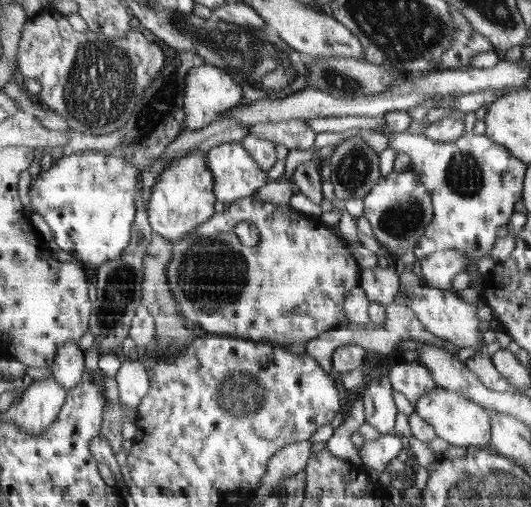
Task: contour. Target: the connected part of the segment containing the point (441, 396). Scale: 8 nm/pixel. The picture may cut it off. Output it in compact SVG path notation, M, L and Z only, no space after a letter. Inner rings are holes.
M441 388L439 391L431 391L431 393L423 395L414 407L415 412L436 428L439 437L448 440L452 445L479 447L479 450L492 449L492 416L488 409L477 404L473 399Z

